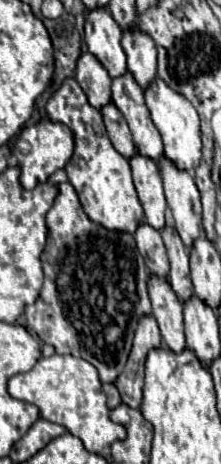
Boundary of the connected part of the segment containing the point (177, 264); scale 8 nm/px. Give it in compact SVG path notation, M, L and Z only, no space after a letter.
M165 225L161 229L161 237L165 241L167 247L167 255L169 255L169 283L173 287L173 291L179 295L181 301L189 299L193 293L193 283L189 277L189 259L187 259L187 249L179 237L179 233L175 231L173 225Z

